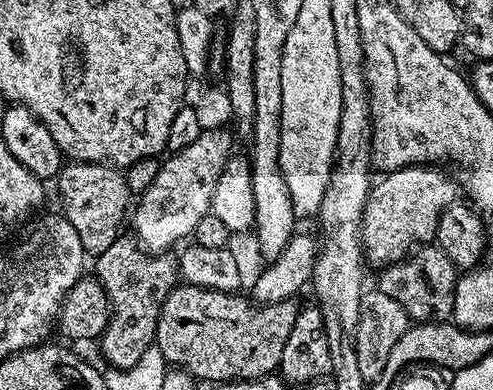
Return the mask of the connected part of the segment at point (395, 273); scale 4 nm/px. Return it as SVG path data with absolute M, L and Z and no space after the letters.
M420 246L399 264L385 267L380 276L378 291L390 294L398 306L406 310L409 321L422 324L451 321L454 310L454 294L458 269L446 258L446 254L435 246Z

